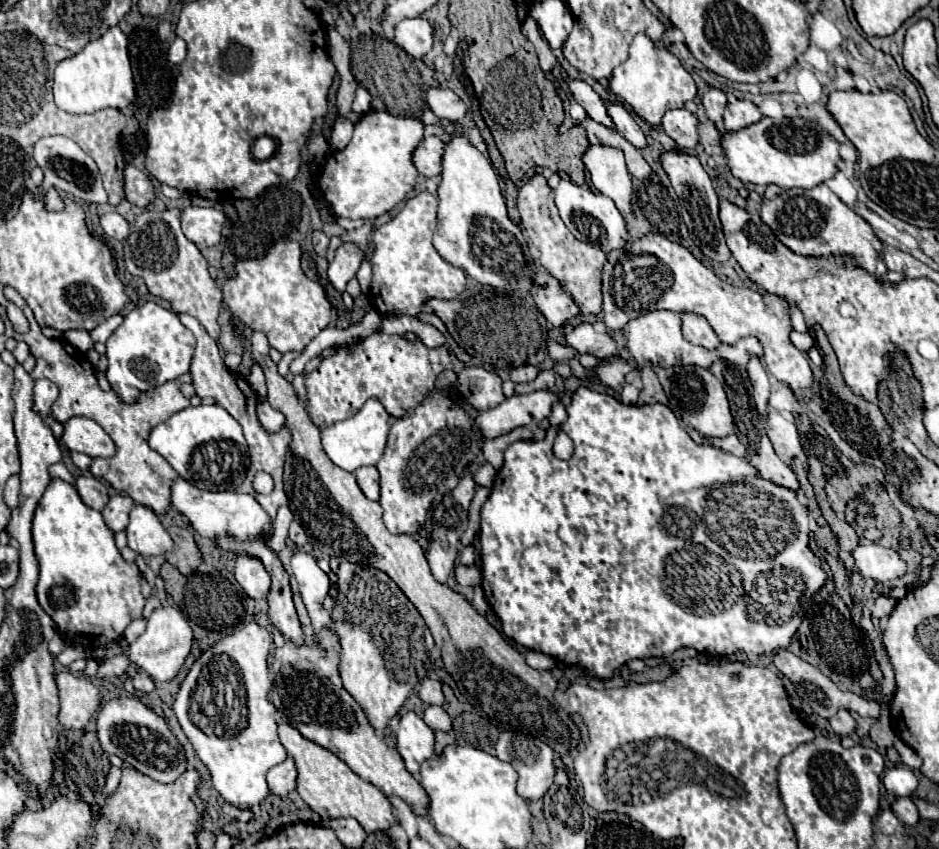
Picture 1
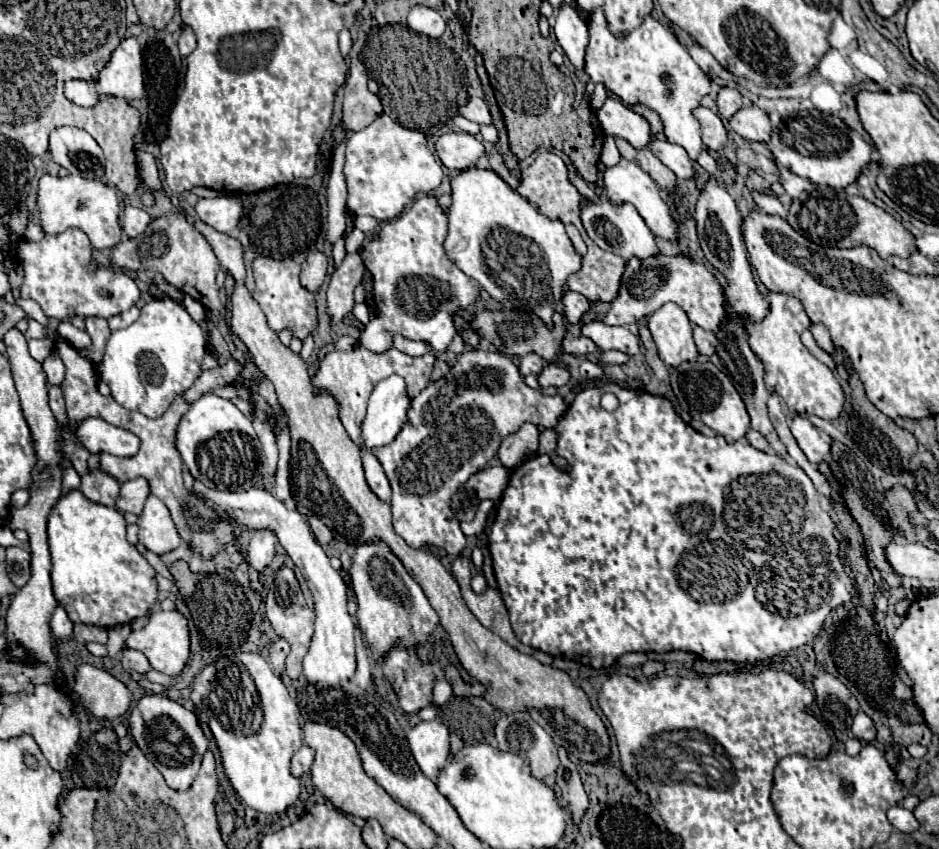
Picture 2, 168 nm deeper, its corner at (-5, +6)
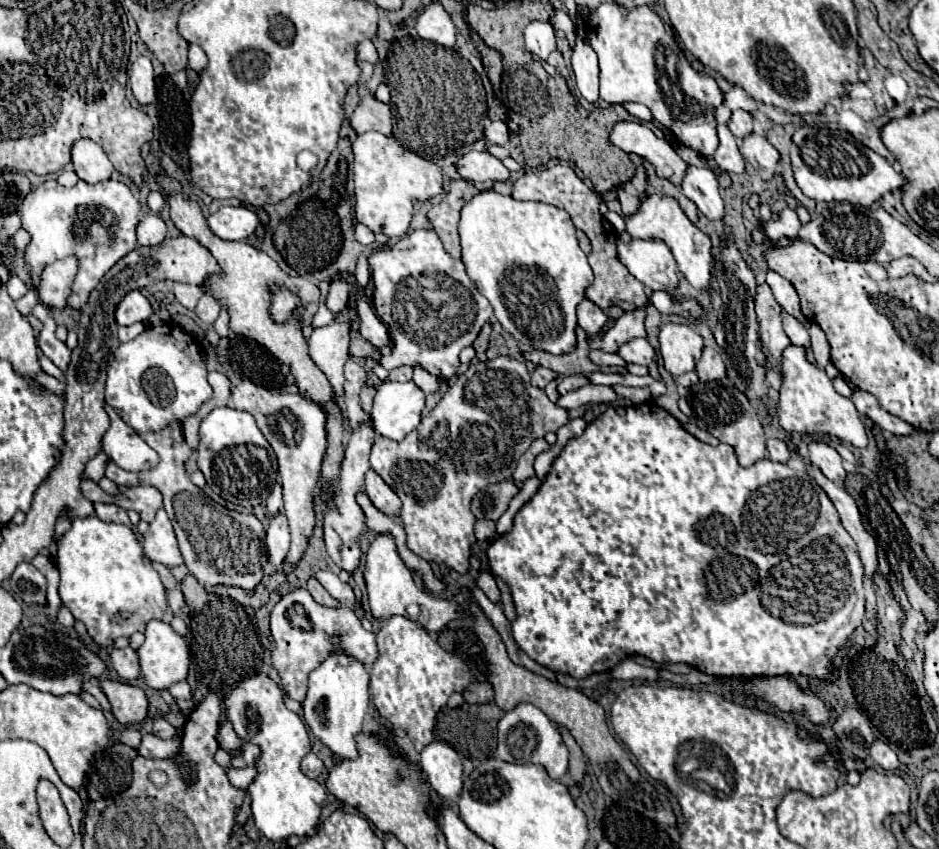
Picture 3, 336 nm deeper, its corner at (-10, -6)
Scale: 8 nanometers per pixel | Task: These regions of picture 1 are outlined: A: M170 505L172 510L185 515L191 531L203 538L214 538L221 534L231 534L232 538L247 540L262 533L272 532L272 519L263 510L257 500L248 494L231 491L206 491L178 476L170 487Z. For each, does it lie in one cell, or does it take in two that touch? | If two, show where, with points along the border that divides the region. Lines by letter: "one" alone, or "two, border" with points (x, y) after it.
A: one

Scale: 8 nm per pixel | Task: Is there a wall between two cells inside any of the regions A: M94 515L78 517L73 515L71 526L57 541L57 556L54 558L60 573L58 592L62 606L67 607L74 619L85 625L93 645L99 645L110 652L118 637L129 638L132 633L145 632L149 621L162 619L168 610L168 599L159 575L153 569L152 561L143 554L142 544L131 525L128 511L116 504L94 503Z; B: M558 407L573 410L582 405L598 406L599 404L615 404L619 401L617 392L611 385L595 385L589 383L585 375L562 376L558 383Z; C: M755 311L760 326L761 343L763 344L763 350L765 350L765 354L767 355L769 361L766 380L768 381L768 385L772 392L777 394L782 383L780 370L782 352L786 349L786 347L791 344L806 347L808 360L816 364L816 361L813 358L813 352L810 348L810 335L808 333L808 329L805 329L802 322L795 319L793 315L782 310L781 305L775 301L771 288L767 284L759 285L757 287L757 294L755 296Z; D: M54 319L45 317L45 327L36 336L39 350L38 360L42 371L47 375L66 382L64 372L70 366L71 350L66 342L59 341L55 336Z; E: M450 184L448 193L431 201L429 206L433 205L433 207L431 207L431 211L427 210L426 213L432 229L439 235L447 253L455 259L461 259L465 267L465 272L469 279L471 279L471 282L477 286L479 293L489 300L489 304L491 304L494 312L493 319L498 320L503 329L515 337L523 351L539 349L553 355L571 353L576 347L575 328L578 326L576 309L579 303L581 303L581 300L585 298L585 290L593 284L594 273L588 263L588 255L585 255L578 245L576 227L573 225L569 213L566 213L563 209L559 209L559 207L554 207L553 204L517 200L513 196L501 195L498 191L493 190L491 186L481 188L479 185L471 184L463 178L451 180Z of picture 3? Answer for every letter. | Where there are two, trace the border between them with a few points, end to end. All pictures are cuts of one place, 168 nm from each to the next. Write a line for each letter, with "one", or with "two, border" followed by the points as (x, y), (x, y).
A: two, border (94, 515), (102, 520), (119, 522), (126, 525)
B: two, border (588, 384), (573, 390), (559, 395)
C: two, border (782, 310), (780, 312), (781, 324), (785, 334), (792, 343)
D: two, border (39, 353), (43, 353), (63, 372)
E: two, border (481, 188), (459, 211), (457, 233), (461, 252), (460, 257)

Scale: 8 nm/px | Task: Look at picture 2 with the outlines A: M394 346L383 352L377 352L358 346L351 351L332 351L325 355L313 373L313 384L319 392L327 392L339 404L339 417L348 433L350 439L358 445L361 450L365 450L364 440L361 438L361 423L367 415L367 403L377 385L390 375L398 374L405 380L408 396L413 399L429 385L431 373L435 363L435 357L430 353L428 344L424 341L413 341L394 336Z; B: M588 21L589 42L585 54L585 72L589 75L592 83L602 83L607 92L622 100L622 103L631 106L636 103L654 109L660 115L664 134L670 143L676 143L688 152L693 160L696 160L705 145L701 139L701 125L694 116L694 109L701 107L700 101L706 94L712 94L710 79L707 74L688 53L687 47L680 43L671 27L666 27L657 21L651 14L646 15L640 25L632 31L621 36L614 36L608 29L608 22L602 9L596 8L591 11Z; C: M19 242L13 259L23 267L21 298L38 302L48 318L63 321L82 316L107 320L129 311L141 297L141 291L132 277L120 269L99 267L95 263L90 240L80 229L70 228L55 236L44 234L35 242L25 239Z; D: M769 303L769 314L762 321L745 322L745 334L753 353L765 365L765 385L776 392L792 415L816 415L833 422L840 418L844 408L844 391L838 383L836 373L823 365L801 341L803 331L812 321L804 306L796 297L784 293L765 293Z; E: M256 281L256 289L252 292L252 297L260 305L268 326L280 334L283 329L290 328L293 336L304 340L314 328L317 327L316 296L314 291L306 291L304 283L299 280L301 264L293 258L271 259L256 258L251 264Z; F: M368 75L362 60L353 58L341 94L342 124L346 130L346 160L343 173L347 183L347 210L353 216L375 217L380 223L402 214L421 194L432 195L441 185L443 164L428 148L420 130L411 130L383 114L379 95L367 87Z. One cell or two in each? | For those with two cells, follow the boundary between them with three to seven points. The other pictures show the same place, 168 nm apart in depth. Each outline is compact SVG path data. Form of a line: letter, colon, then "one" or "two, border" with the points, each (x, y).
A: two, border (393, 348), (395, 347), (402, 352), (414, 356), (420, 356), (429, 352)
B: one
C: one
D: one
E: one
F: two, border (382, 114), (366, 126), (348, 133)

